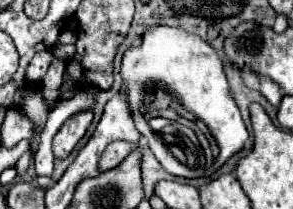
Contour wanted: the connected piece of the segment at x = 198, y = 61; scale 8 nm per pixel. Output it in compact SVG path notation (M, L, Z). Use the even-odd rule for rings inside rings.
M157 25L157 27L147 29L141 35L141 41L133 43L123 53L121 79L123 79L125 95L129 99L133 121L135 121L139 133L147 139L149 149L153 151L157 161L171 175L177 175L177 177L209 177L233 153L243 149L245 141L249 139L249 133L247 133L247 127L241 119L239 107L235 105L235 101L231 97L227 79L225 79L225 71L223 71L223 63L221 63L217 51L209 43L205 43L199 35L193 35L181 27L169 27L169 25ZM153 87L165 87L169 93L179 93L181 105L185 109L191 109L197 115L197 119L205 121L205 125L209 127L209 131L211 131L211 135L219 147L217 157L213 157L209 161L203 159L203 161L197 161L193 165L185 165L167 149L167 145L163 145L163 139L151 131L151 127L147 125L147 121L141 113L143 95L147 89L153 89Z

